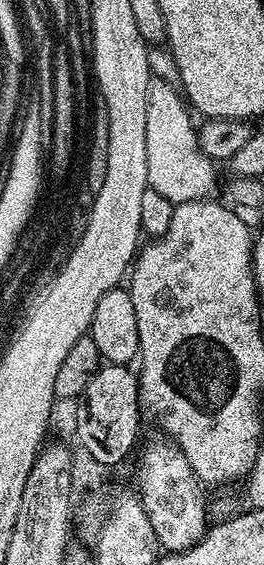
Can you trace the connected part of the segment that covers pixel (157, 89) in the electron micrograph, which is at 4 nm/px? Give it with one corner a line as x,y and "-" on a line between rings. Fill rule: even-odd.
155,79
148,87
146,108
146,162
147,180
149,187
158,191
164,198
174,205
184,204
186,201
213,197
218,180
216,178
215,163
208,156
202,154
197,144
197,129
188,114
187,103
181,93
169,82

